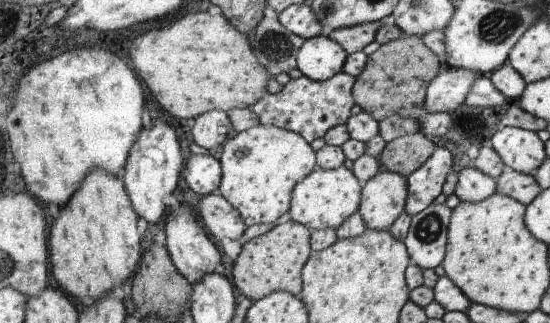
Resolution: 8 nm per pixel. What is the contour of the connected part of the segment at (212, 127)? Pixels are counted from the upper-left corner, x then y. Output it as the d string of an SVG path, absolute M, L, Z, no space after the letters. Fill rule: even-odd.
M211 110L195 118L192 126L192 138L198 146L210 150L224 145L233 131L228 114L223 110Z

